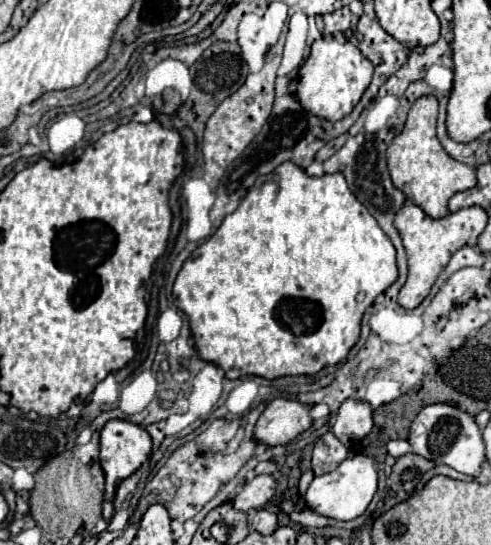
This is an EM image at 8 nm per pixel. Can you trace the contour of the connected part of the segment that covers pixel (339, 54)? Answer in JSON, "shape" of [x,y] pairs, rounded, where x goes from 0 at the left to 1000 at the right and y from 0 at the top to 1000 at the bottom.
{"shape":[[[650,72],[633,83],[633,97],[609,127],[605,182],[621,204],[666,222],[690,222],[707,215],[731,189],[739,167],[756,152],[756,141],[760,116],[727,90],[727,83],[719,83],[715,75],[690,79],[682,72]]]}

